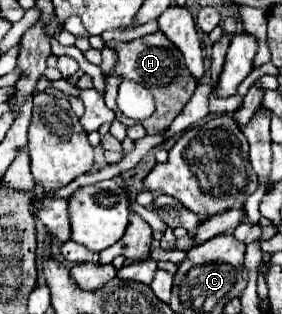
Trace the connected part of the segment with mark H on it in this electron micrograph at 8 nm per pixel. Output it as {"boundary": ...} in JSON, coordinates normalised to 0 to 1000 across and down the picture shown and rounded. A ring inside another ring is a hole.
{"boundary":[[[546,102],[546,108],[525,108],[511,121],[482,121],[468,134],[418,134],[418,127],[383,127],[376,134],[383,153],[411,159],[411,204],[404,204],[404,223],[397,236],[376,248],[376,331],[383,344],[397,344],[411,357],[411,376],[461,401],[475,395],[461,376],[440,376],[440,363],[418,350],[411,338],[411,299],[418,299],[418,268],[440,255],[440,248],[461,248],[461,255],[482,255],[489,268],[518,274],[546,318],[553,318],[553,350],[546,363],[511,382],[511,408],[525,427],[567,427],[582,414],[603,408],[610,382],[652,350],[660,325],[681,312],[688,287],[695,287],[695,255],[667,236],[660,210],[652,210],[652,185],[638,172],[638,159],[567,102]]]}

